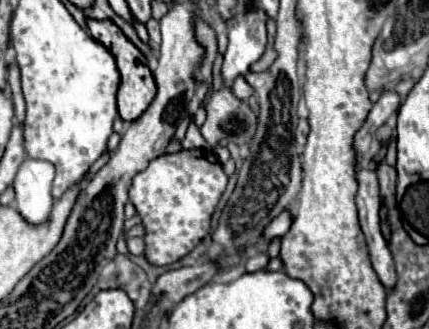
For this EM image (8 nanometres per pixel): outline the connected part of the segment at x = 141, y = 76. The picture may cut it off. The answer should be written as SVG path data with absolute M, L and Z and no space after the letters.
M88 19L88 29L92 33L92 37L96 41L100 41L104 47L108 47L108 51L114 55L116 59L116 65L118 65L118 71L120 71L120 87L117 92L117 108L120 111L120 117L124 121L134 121L138 119L146 109L148 105L152 103L154 95L156 95L156 83L154 83L154 77L146 65L146 57L138 51L138 47L134 43L128 43L126 35L116 27L116 23L108 23L108 19Z

